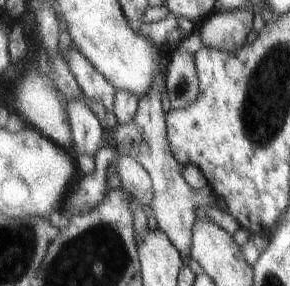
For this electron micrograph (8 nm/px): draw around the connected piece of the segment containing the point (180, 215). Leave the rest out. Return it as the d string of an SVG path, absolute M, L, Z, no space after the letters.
M159 77L152 80L148 93L138 99L138 109L136 110L133 120L129 124L118 125L114 129L115 146L119 155L127 155L133 158L135 162L149 173L154 188L154 197L151 208L153 209L157 226L161 229L171 241L171 244L180 252L181 256L190 254L192 245L192 228L196 219L195 209L203 202L213 200L216 204L217 195L213 193L208 186L205 188L207 194L196 192L187 185L181 175L181 167L175 160L166 135L166 122L164 112L161 109L161 90L159 90Z

